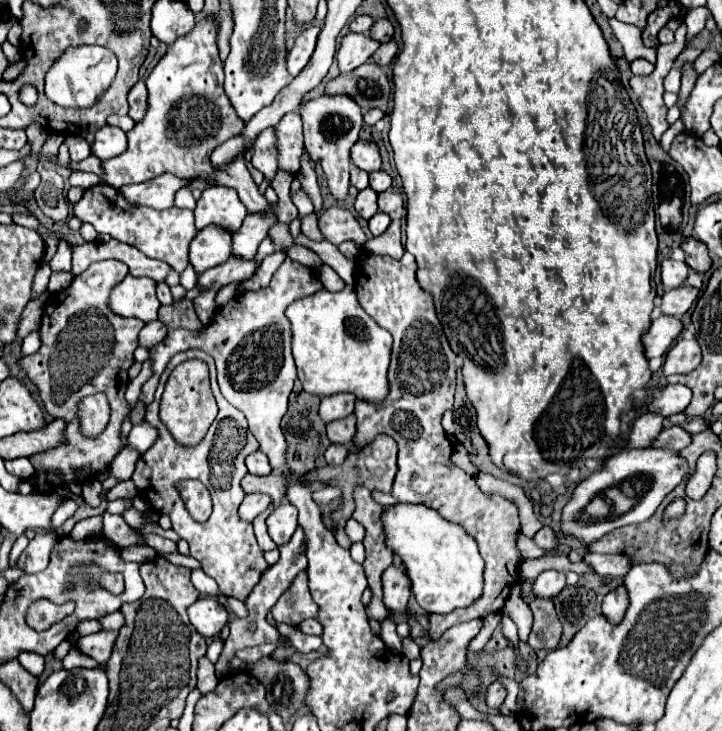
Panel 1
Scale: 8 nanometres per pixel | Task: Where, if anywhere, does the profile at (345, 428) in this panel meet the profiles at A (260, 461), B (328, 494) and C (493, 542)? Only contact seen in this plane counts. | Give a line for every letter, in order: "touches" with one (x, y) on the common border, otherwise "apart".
A: apart
B: apart
C: touches (356, 426)

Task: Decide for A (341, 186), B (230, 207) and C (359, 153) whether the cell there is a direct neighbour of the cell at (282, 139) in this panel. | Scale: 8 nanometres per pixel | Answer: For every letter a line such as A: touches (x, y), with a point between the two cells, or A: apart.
A: touches (302, 129)
B: apart
C: apart

